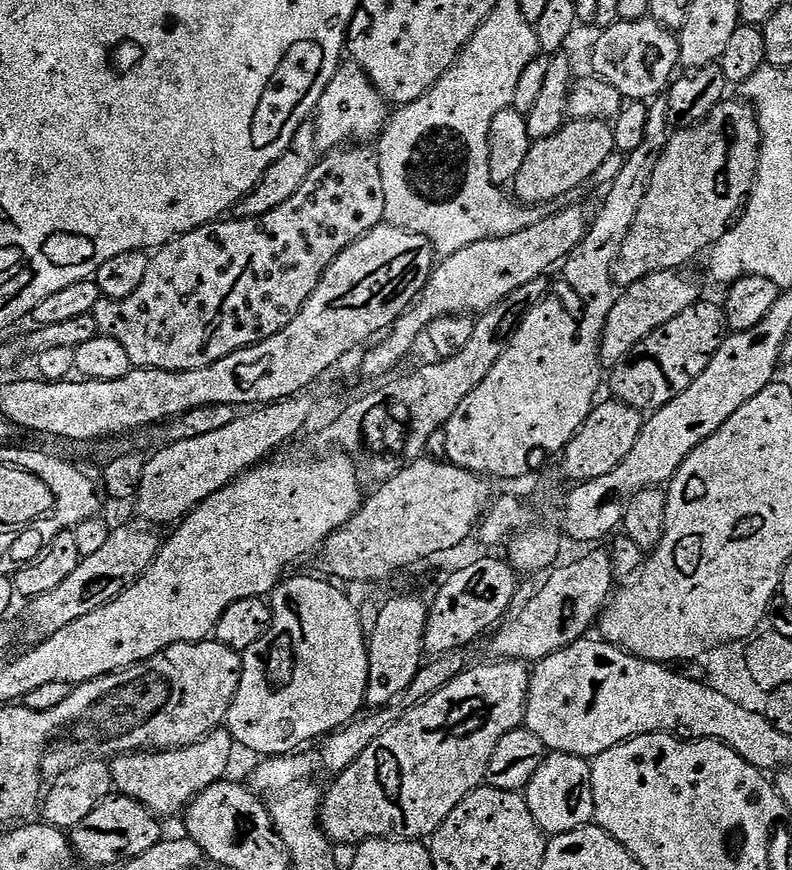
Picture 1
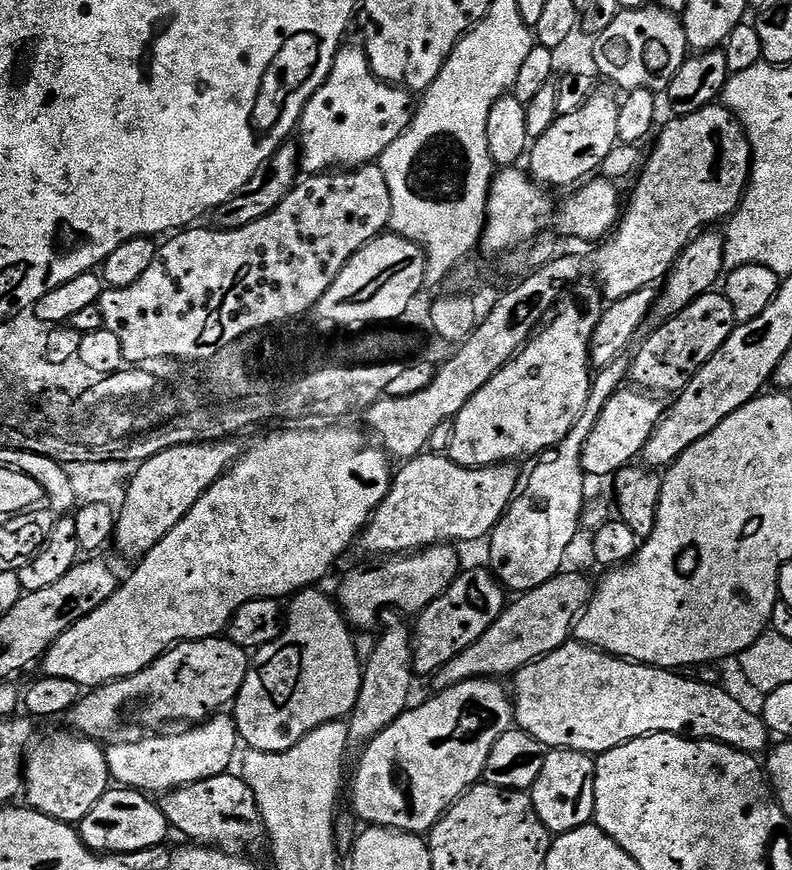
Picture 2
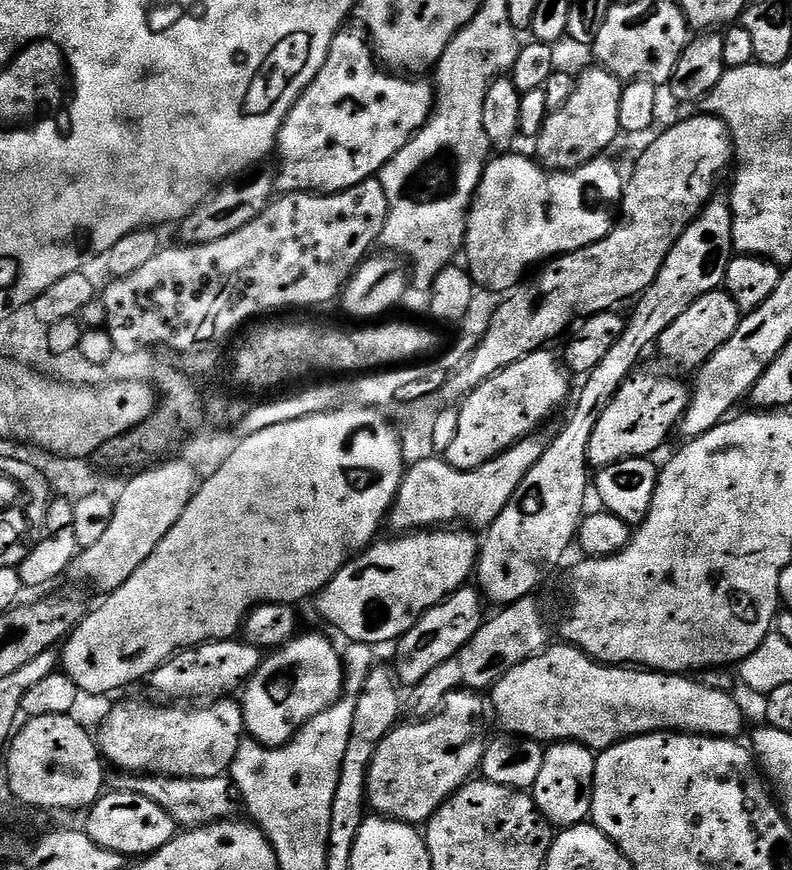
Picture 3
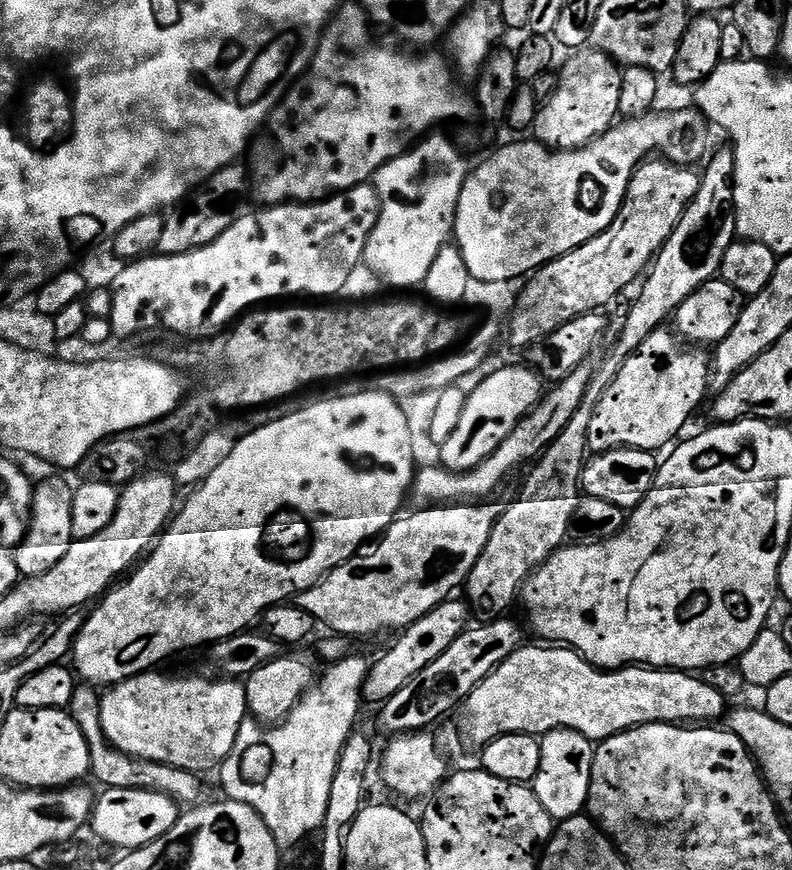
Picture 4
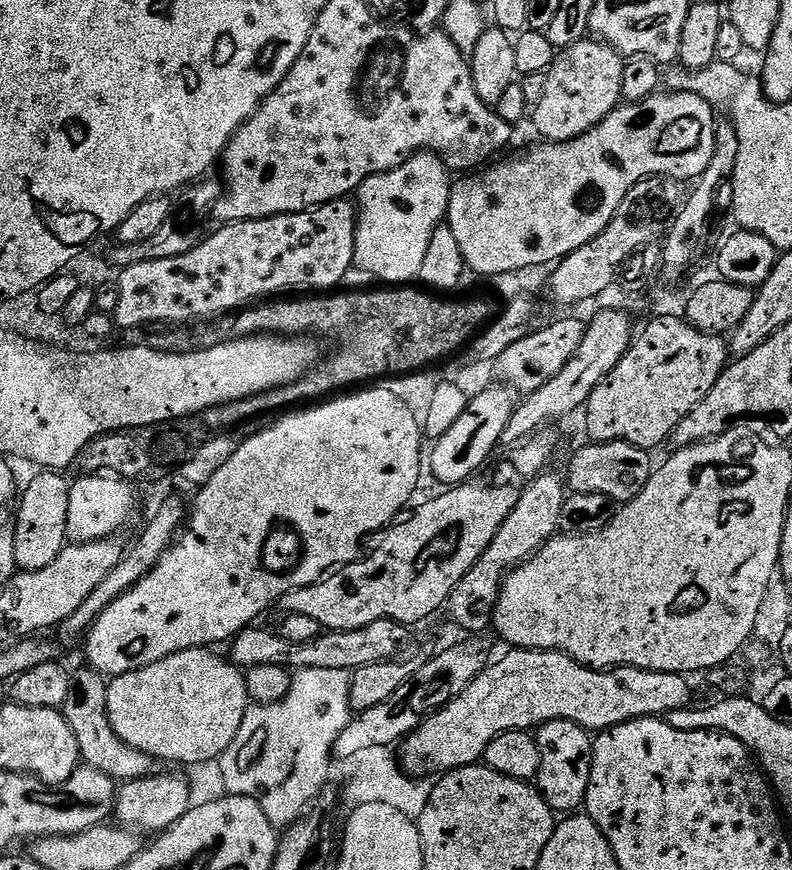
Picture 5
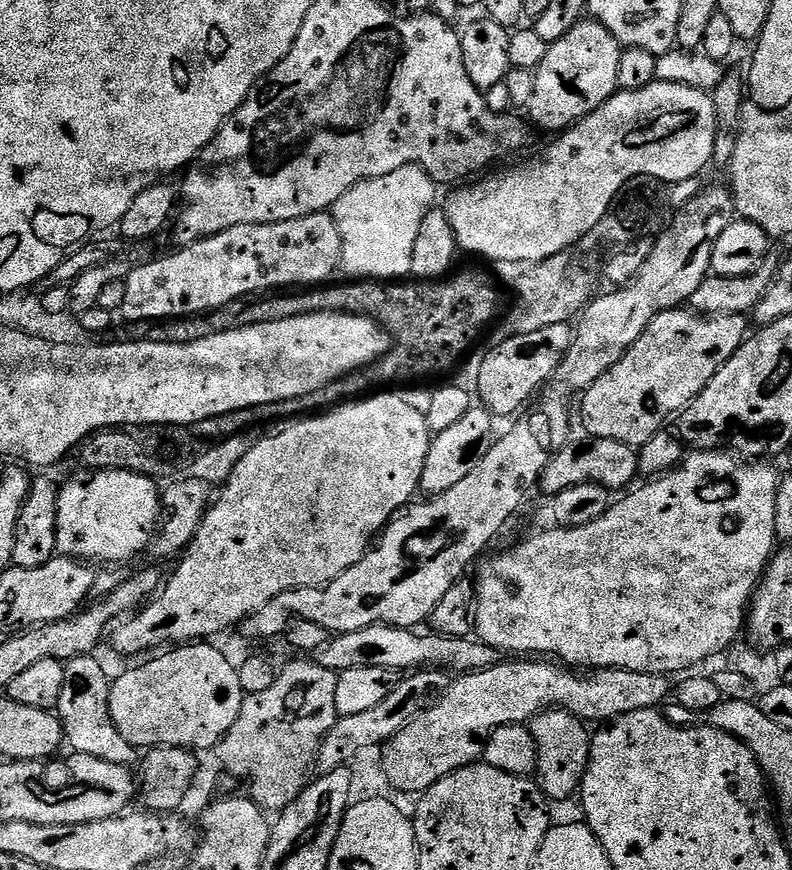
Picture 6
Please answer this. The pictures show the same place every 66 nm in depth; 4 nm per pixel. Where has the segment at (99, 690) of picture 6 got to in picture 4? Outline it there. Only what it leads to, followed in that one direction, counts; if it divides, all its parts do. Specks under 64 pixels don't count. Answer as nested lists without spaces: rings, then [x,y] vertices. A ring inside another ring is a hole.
[[[78,686],[74,690],[74,698],[70,705],[70,711],[74,722],[82,730],[86,738],[86,746],[90,750],[90,766],[92,767],[91,779],[96,779],[104,788],[117,788],[118,790],[150,790],[166,794],[171,800],[181,806],[192,806],[201,799],[201,777],[195,772],[187,772],[181,768],[175,768],[162,762],[150,762],[139,760],[136,756],[128,756],[119,752],[106,738],[102,730],[102,718],[100,717],[101,693],[92,686]]]

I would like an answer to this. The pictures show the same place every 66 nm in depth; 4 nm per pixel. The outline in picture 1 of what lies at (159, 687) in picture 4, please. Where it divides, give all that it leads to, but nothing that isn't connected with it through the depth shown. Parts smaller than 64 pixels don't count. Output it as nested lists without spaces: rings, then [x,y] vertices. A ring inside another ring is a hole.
[[[217,730],[185,748],[175,750],[145,750],[130,752],[111,761],[112,782],[115,791],[145,804],[157,817],[183,813],[193,798],[206,786],[217,784],[229,775],[234,741],[227,730]]]

